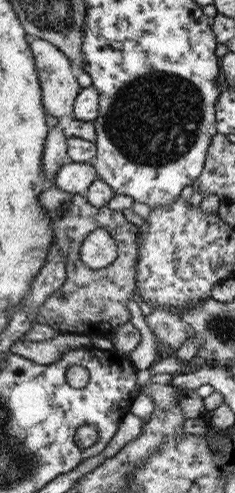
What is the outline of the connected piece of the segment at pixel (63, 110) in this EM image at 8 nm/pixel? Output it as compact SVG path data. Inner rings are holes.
M33 38L31 51L35 55L35 65L37 65L41 86L41 99L46 113L50 113L57 119L73 113L75 98L82 87L79 86L77 78L73 75L70 59L60 49L57 49L57 46L39 38Z

